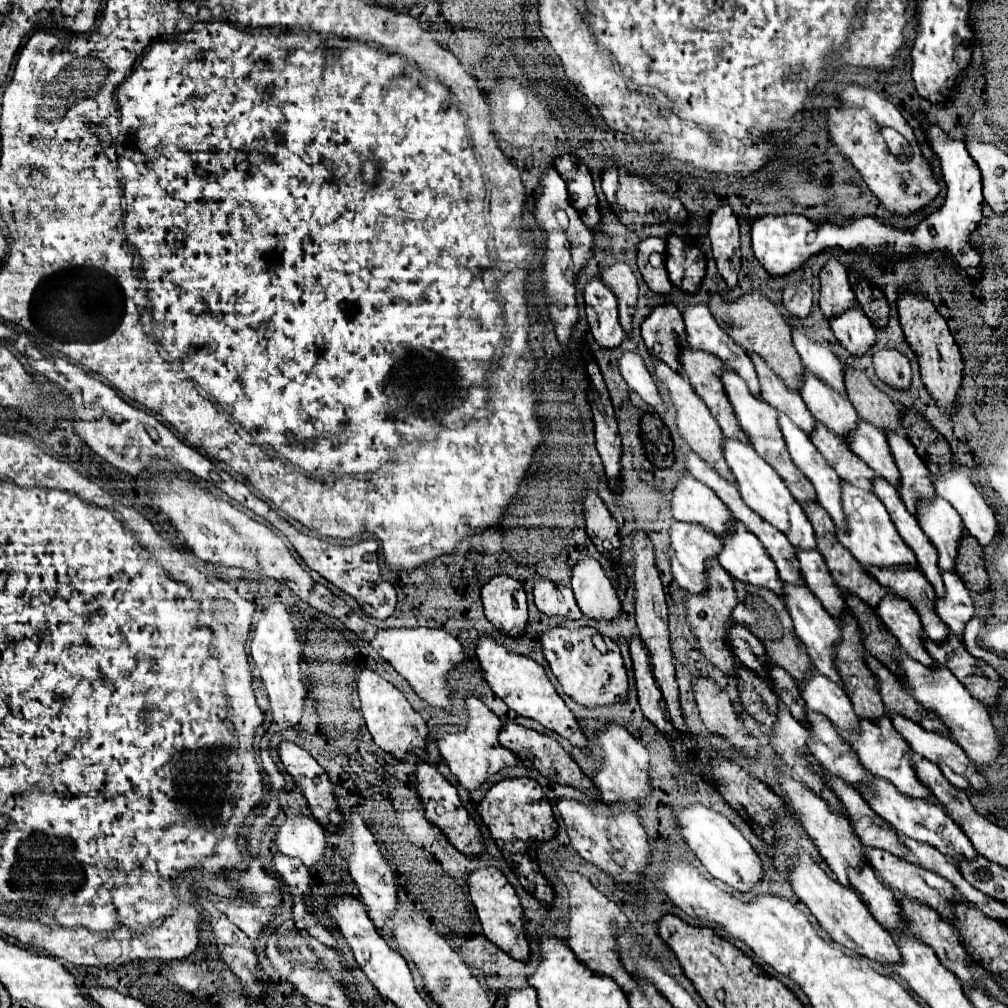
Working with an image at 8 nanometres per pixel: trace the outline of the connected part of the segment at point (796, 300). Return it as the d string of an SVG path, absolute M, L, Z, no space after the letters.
M797 282L783 292L783 306L793 318L799 320L807 318L811 312L811 302L813 302L813 294L807 282Z

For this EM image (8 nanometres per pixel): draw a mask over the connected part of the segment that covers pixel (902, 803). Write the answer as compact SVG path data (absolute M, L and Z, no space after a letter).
M873 778L871 786L859 786L859 792L863 798L869 802L869 806L883 818L887 820L897 832L935 846L941 854L945 856L963 856L965 860L973 860L977 856L975 848L971 846L969 838L963 834L963 830L951 820L951 816L937 804L931 804L927 800L913 800L903 796L895 786L881 778Z

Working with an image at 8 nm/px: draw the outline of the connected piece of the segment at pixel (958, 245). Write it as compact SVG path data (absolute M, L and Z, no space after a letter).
M931 124L927 126L927 138L931 142L933 152L941 160L941 170L943 178L947 184L947 198L945 204L933 212L927 220L923 220L913 232L903 232L895 230L893 226L885 224L879 218L851 218L843 226L831 226L823 224L817 226L815 222L807 220L805 216L763 216L753 222L751 226L751 236L753 236L753 252L761 266L767 270L769 276L779 278L785 274L791 274L799 270L811 256L817 256L825 250L839 248L843 254L869 254L869 256L881 256L891 262L903 262L909 256L915 254L931 254L939 252L941 258L953 260L953 266L957 272L977 284L983 274L981 266L981 250L975 248L969 238L971 232L979 226L981 222L981 204L983 204L983 194L981 194L981 174L979 168L975 166L975 160L967 154L967 148L963 142L949 142L947 134Z

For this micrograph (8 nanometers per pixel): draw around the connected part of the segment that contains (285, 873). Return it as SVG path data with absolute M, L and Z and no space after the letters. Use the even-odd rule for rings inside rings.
M277 854L273 858L273 866L275 866L275 872L281 876L281 880L289 886L291 894L295 896L311 894L311 874L309 874L309 868L299 858Z

